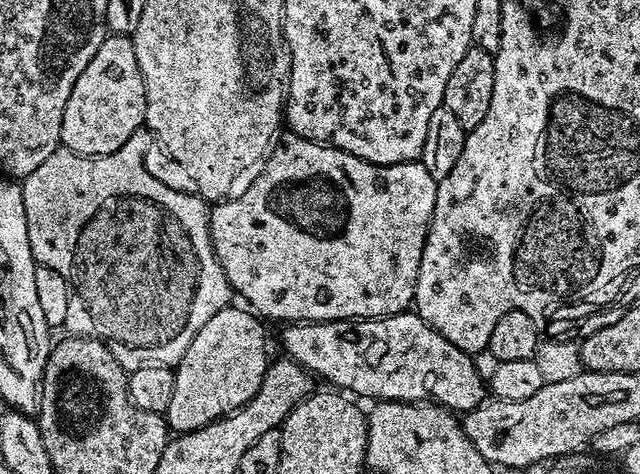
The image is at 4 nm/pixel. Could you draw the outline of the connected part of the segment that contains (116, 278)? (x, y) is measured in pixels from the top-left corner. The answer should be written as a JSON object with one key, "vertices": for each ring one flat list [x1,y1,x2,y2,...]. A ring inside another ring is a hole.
{"vertices":[[142,126,135,130,135,134,131,134,131,138,127,138,127,142,123,142,123,146,119,146,119,150,106,156,81,156,77,152,58,150,55,154,51,154,51,158,47,158,47,162,43,162,41,167,41,172,45,175,48,172,58,172,58,176,34,174,21,184,34,260,38,265,63,274,63,278,69,281,72,291,76,295,77,292,81,295,81,300,85,303,86,310,89,311,74,311,72,313,72,331,82,336,92,336,94,340,102,340,109,348,110,354,121,363,126,373,139,370,148,364,176,366,183,358,187,346,191,346,191,338,195,338,195,334,199,334,199,330,214,314,219,314,219,310,230,307,231,304,229,283,223,274,220,262,217,261,217,255,213,253,206,201,196,194,188,196,187,193,180,192,179,189,172,188,169,184,164,184,159,177,152,176,145,169,145,155,149,152,149,143,152,145,154,140,153,133]]}

